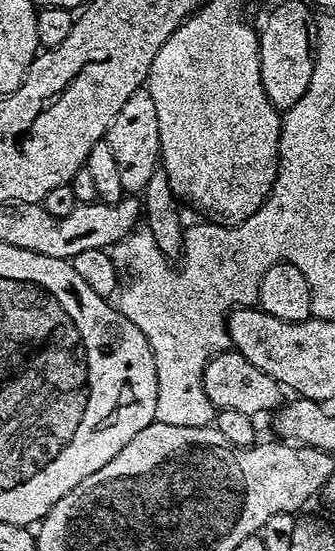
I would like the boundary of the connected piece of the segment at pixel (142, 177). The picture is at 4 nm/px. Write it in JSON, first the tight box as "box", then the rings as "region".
{"box":[103,89,161,192],"region":[[[138,89],[127,97],[127,101],[123,101],[123,107],[109,122],[103,142],[111,145],[111,153],[115,156],[115,165],[119,169],[122,192],[144,192],[151,175],[158,169],[161,158],[159,117],[155,117],[155,101],[151,101],[151,93],[148,89]]]}

